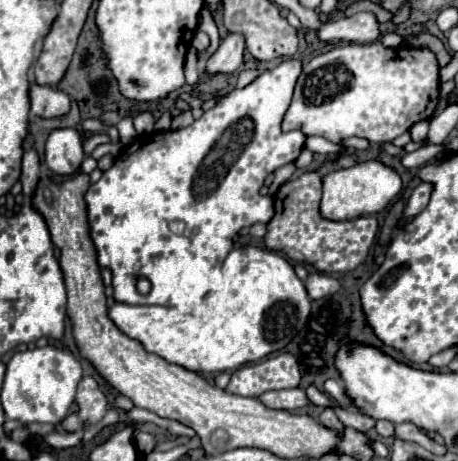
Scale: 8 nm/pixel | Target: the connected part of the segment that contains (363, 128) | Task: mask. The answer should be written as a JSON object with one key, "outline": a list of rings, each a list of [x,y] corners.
{"outline":[[[381,41],[359,45],[341,45],[313,57],[297,81],[293,101],[283,117],[281,129],[293,131],[299,129],[305,135],[319,135],[331,143],[341,143],[347,137],[365,137],[371,143],[391,143],[395,137],[403,135],[417,121],[429,119],[439,103],[439,63],[429,49],[409,49],[397,47],[387,49]]]}

